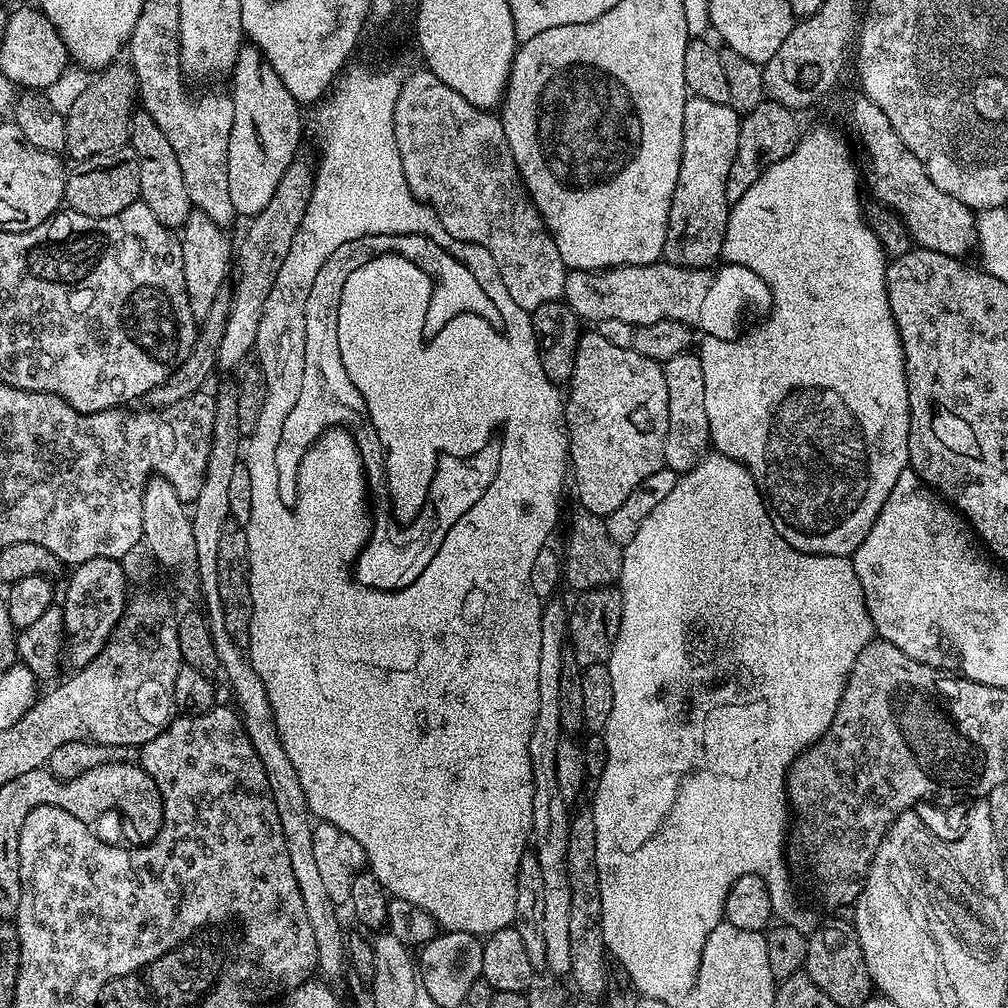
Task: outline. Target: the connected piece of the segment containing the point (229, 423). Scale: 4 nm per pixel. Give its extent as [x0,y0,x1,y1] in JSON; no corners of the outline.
[190,386,346,982]

